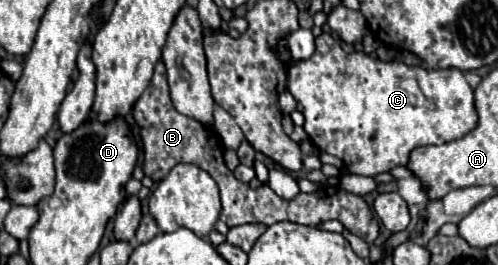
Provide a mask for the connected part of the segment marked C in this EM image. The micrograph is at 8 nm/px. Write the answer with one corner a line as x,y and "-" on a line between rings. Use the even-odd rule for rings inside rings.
330,34
316,38
316,52
312,58
288,66
288,90
302,106
306,120
304,130
312,144
320,152
328,152
342,160
342,172
326,178
324,186
338,186
344,174
362,174
374,178
382,172
390,172
396,166
406,166
414,148
456,140
474,130
478,124
474,90
468,86
458,68
426,70
398,62
380,62
364,52
346,54

